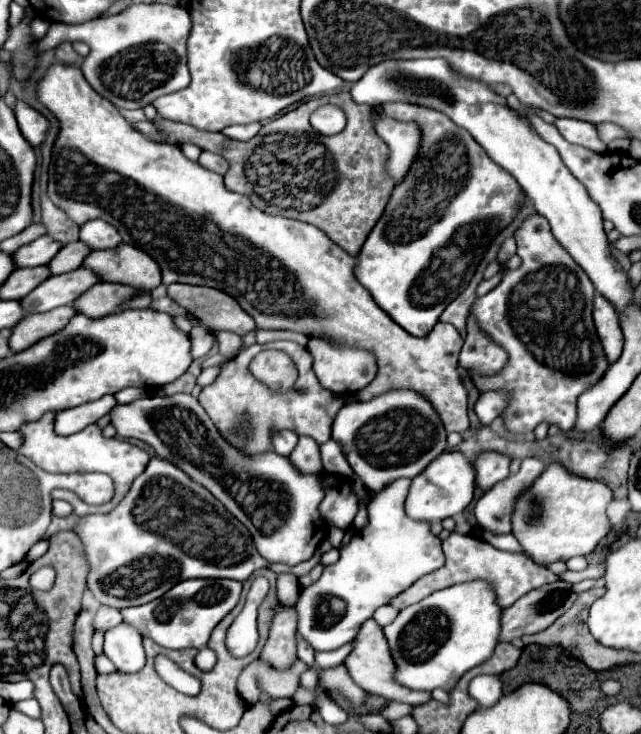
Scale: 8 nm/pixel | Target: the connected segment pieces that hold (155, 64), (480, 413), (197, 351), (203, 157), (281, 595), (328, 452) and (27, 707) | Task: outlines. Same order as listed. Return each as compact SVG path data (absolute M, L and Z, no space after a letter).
M132 4L120 14L108 18L94 18L84 24L64 24L52 22L45 37L33 44L33 49L45 52L56 48L61 41L82 40L90 46L90 54L84 58L80 70L88 84L102 96L108 98L118 108L144 108L152 104L156 98L164 94L172 94L190 84L190 74L186 68L186 40L190 34L190 16L182 6L166 6L166 4Z
M490 392L490 394L482 394L480 400L474 406L474 412L480 420L482 426L488 426L506 406L506 394L502 392Z
M196 324L190 332L190 342L192 342L192 358L202 358L214 346L214 332L202 324Z
M202 152L200 154L200 160L198 160L204 168L216 172L216 174L226 174L228 172L228 160L220 154L214 154L214 152Z
M290 572L286 574L278 574L278 582L276 582L276 590L278 590L278 600L286 606L292 606L296 602L298 596L298 578Z
M328 440L326 444L322 444L322 446L320 446L320 454L322 454L324 472L352 478L352 468L350 468L350 464L348 464L346 458L344 458L342 448L336 446L334 440Z
M34 698L14 703L12 706L16 710L18 710L32 718L40 718L40 716L41 716L40 706L39 706L37 700Z

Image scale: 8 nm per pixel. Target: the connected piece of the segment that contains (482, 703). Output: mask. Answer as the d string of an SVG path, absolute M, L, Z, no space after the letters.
M476 676L470 682L468 694L476 700L478 708L492 708L502 696L502 682L498 676Z

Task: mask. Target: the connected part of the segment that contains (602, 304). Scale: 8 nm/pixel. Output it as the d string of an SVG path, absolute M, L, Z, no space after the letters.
M596 294L594 298L594 324L604 348L604 356L608 358L608 364L616 362L624 346L624 334L620 330L620 320L614 306L600 294Z

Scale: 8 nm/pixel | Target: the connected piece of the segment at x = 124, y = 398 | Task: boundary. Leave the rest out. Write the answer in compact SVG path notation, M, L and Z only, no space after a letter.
M128 388L128 390L122 390L120 394L114 394L118 404L128 404L128 402L134 402L138 398L144 398L144 396L148 396L148 392L140 390L140 388Z

